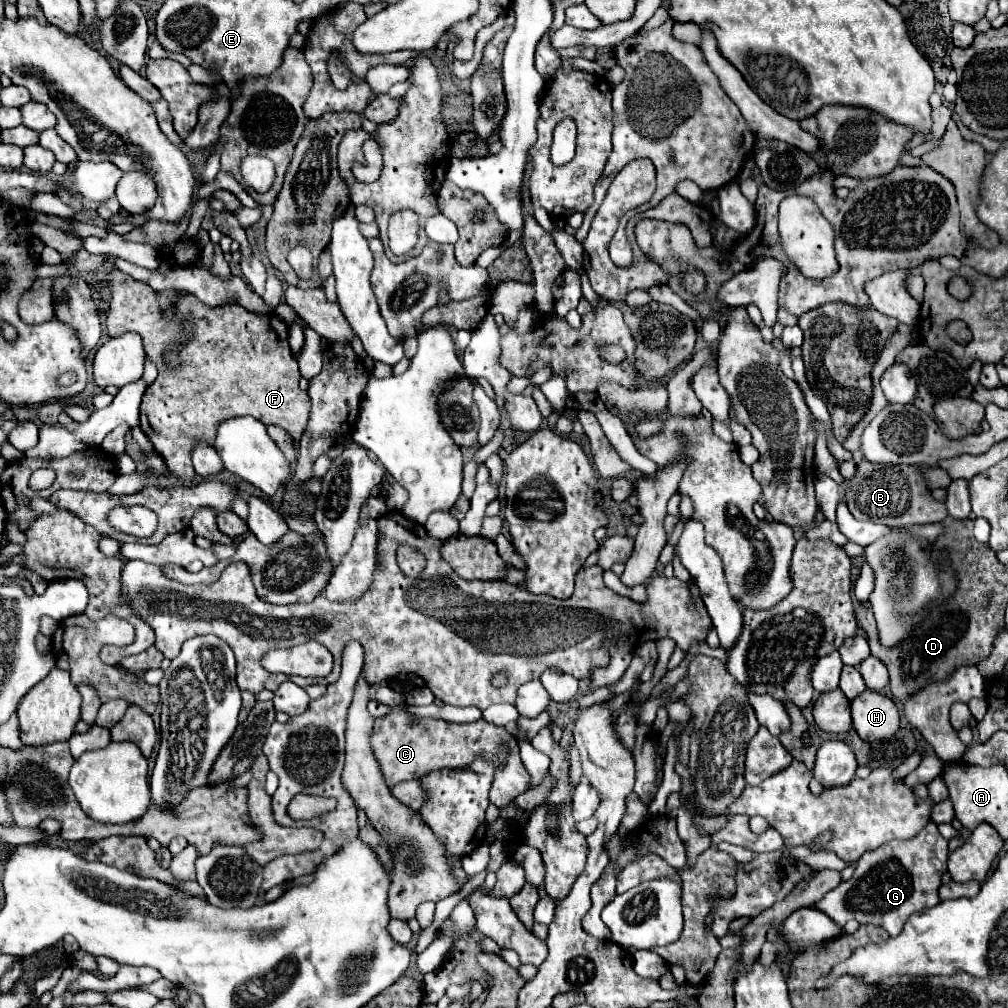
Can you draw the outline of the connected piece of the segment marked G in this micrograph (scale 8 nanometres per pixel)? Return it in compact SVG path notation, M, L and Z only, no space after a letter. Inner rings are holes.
M930 821L916 837L910 841L890 841L876 851L864 853L856 865L854 875L848 881L828 891L820 901L814 903L814 909L826 913L838 927L844 927L850 919L860 925L878 925L884 927L890 937L898 935L906 919L922 909L930 909L940 903L938 887L940 879L946 873L948 859L948 841L938 833L936 825ZM926 835L936 835L936 843L930 845Z

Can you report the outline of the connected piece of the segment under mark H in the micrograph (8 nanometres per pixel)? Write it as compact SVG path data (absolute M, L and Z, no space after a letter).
M866 689L850 705L852 727L862 741L884 741L898 731L898 707L890 697Z

